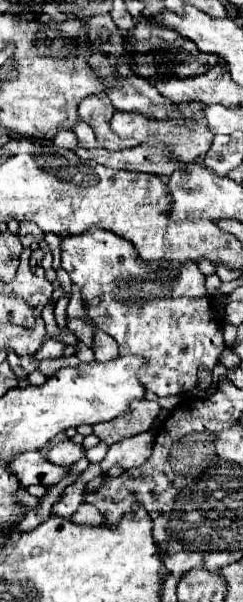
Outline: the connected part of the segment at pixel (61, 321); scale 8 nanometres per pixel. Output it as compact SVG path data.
M62 297L56 307L54 307L54 315L56 315L56 323L62 331L68 331L66 329L66 307L68 307L68 297Z

